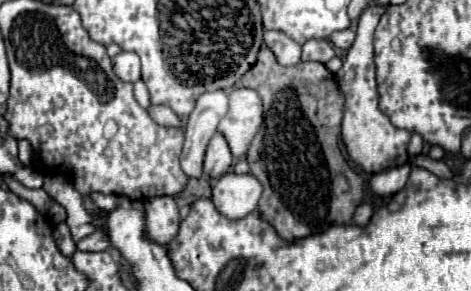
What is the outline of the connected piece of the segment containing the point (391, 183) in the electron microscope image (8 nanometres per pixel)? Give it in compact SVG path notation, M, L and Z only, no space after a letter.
M402 165L402 167L394 167L394 169L388 169L384 173L378 173L372 177L370 185L372 189L378 193L378 195L386 195L386 193L396 193L404 187L406 179L408 179L408 173L410 173L410 165Z

